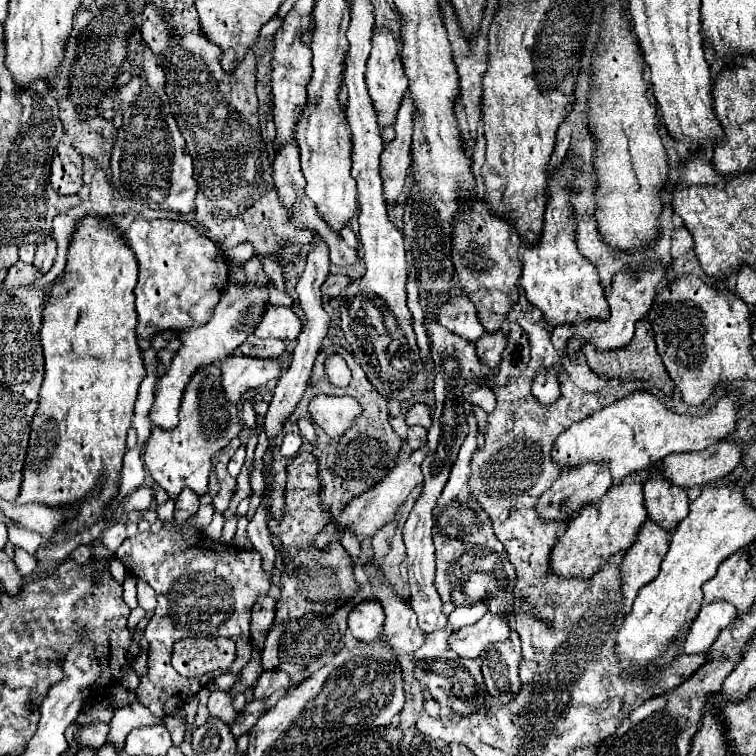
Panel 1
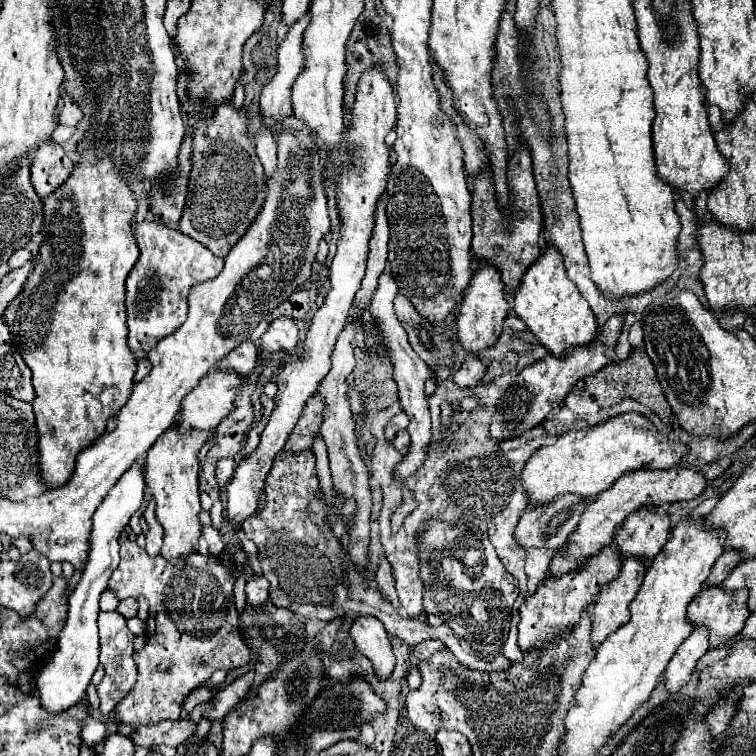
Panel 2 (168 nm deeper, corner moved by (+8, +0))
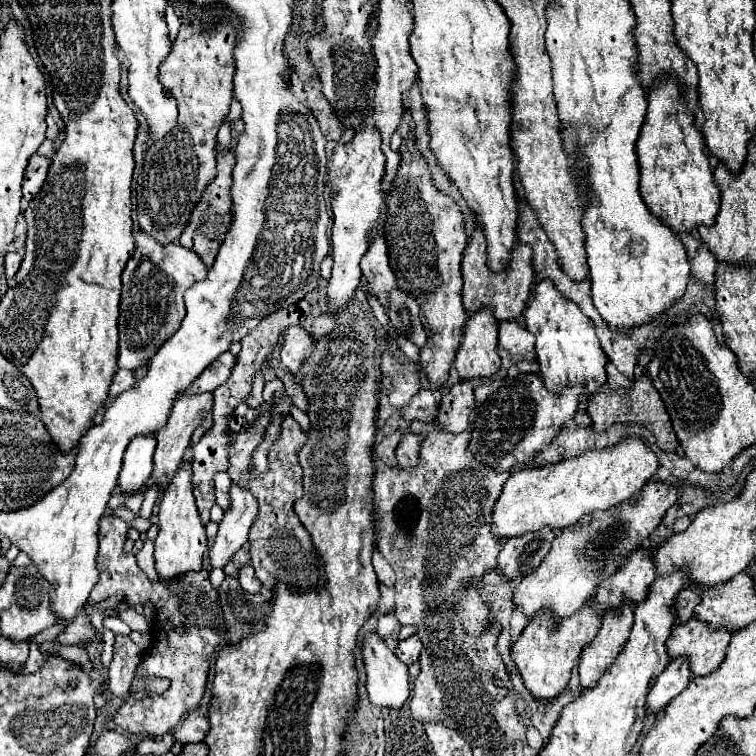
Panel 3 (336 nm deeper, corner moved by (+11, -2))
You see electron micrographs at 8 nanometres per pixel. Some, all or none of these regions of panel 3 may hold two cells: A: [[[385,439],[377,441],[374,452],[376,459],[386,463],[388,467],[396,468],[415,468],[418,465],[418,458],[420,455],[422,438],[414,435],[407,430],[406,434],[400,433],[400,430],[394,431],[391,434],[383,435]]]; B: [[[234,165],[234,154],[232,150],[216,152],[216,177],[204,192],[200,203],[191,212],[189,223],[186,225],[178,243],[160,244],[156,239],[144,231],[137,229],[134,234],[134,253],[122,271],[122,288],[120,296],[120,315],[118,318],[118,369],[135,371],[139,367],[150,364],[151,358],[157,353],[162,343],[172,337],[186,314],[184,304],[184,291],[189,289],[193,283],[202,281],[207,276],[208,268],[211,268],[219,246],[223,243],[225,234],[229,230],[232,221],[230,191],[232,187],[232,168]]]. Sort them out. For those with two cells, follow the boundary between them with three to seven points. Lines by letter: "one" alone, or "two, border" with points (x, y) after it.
A: two, border (402, 434), (395, 449), (395, 458), (400, 466)
B: two, border (177, 243), (192, 250), (207, 268)

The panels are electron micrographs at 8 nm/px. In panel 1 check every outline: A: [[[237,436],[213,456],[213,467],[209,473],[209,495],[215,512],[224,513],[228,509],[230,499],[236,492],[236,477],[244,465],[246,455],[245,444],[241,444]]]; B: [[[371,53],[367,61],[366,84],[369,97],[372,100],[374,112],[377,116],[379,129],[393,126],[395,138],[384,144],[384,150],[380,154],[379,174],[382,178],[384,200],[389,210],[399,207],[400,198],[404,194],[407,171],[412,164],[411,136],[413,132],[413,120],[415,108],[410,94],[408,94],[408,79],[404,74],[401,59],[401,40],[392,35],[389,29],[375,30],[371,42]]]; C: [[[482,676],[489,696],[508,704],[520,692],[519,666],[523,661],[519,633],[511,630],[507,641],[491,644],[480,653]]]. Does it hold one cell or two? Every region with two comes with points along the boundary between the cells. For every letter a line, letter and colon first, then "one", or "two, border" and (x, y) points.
A: two, border (241, 444), (226, 465), (226, 469), (235, 478)
B: two, border (407, 92), (402, 97), (393, 126)
C: one

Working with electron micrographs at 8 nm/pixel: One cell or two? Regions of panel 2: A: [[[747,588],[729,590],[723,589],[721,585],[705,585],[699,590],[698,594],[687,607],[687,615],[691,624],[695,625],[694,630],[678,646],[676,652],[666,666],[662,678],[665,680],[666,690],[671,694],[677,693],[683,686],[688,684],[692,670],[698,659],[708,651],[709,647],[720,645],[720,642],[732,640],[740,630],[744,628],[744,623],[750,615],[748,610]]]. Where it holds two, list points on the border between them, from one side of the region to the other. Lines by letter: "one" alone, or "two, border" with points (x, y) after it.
A: two, border (695, 626), (703, 624), (707, 628), (709, 632), (709, 646)

